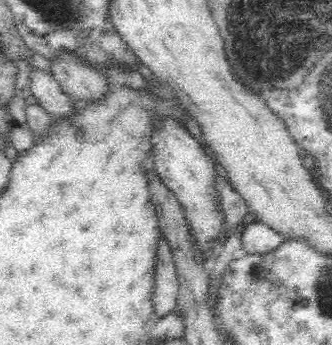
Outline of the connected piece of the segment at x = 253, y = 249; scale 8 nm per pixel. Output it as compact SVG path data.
M260 222L248 225L241 237L243 251L247 251L247 254L252 256L265 255L270 251L275 251L287 240L285 236Z

